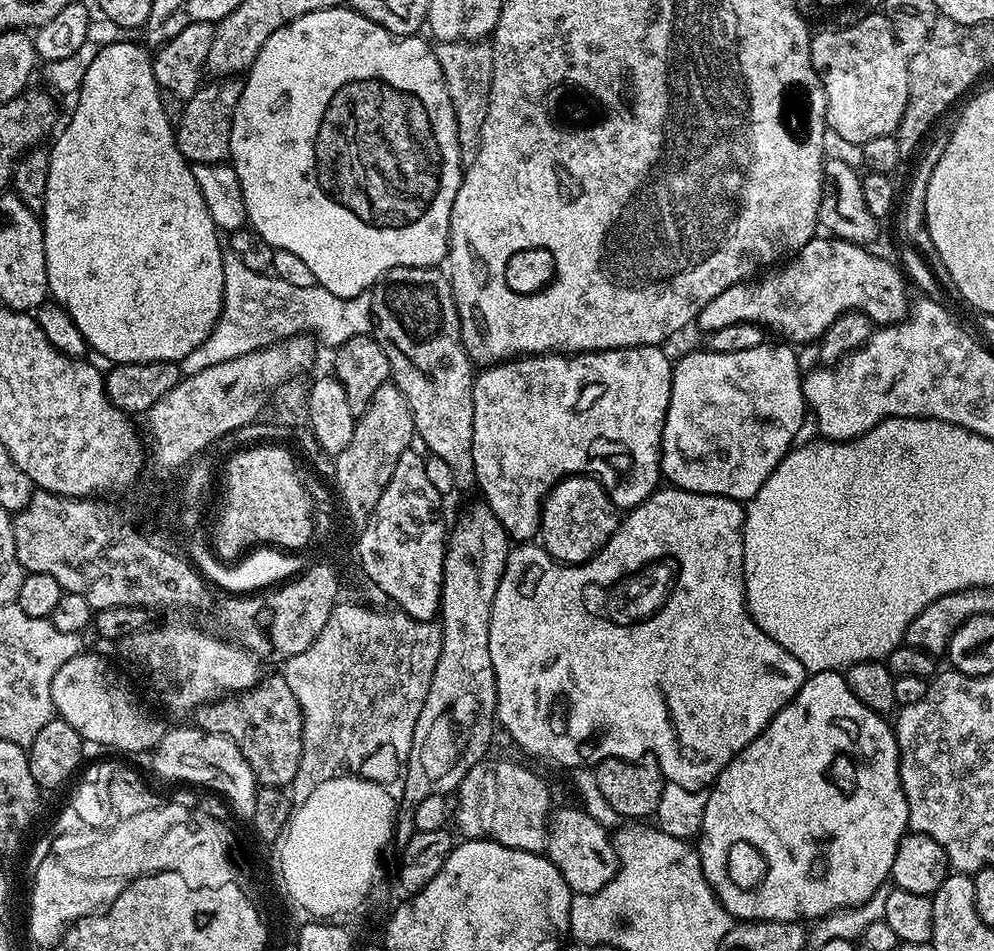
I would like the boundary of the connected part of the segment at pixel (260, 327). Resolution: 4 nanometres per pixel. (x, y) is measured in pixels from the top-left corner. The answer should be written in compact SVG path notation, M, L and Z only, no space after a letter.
M231 254L224 257L222 282L224 305L218 322L206 342L179 361L178 367L184 376L193 376L198 374L198 370L230 362L230 358L250 354L259 348L269 348L281 340L289 340L291 336L307 334L321 345L329 344L329 349L335 350L350 338L369 335L374 328L372 297L368 294L347 300L319 286L290 286L290 282L282 282L268 272L250 270L250 266L243 264L242 258Z

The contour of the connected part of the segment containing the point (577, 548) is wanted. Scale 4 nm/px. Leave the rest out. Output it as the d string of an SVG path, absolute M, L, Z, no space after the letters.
M588 474L567 476L544 498L540 514L540 542L557 563L573 564L575 560L590 558L592 532L616 530L619 519L619 508L599 480Z

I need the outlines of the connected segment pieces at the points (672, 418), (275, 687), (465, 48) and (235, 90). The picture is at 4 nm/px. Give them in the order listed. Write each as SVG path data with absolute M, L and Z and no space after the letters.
M765 342L754 346L754 350L738 350L738 354L718 354L701 350L692 352L689 356L684 356L679 361L675 361L672 370L672 389L670 390L670 406L666 410L666 422L664 423L664 433L660 443L660 470L663 479L673 488L681 488L687 492L697 492L698 494L710 494L711 496L725 496L731 500L747 502L762 490L766 478L782 462L782 458L788 455L794 442L794 434L798 431L798 426L802 423L802 418L806 413L804 403L804 381L802 373L796 361L795 347L787 343L771 344Z
M283 674L265 675L256 687L235 698L217 699L204 710L204 731L230 738L242 750L242 758L250 762L250 770L261 785L291 785L304 749L304 719L298 698L294 698L294 690L290 690Z
M440 42L435 45L434 51L444 75L444 85L450 94L450 102L454 106L460 162L467 166L475 162L478 146L482 142L482 122L486 122L490 82L494 70L492 45L488 42Z
M224 78L212 83L216 84L205 83L183 101L184 113L180 116L180 124L178 120L174 128L178 150L191 165L223 164L229 159L232 115L238 106L238 98L242 98L244 82L240 78Z

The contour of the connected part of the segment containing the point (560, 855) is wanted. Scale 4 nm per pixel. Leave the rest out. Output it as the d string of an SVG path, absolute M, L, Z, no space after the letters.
M582 807L559 808L551 813L548 822L546 855L573 893L594 896L602 890L602 886L612 881L614 874L620 869L613 837L609 829L599 825Z

